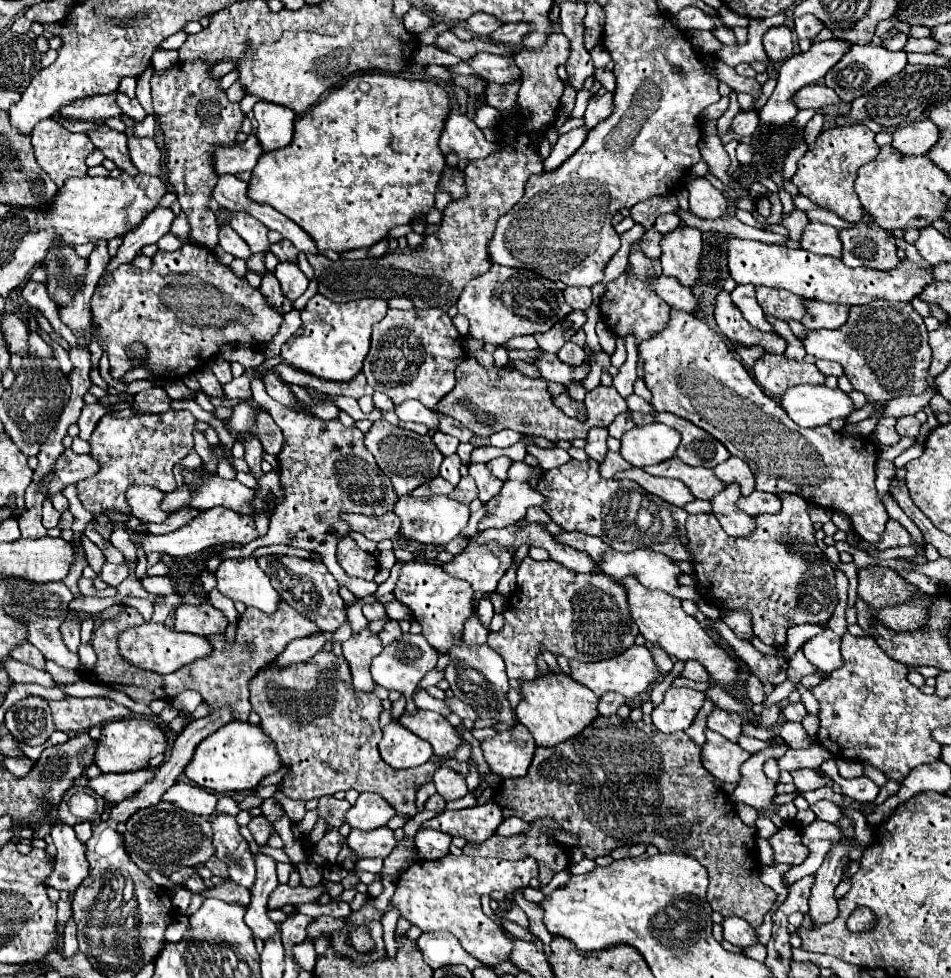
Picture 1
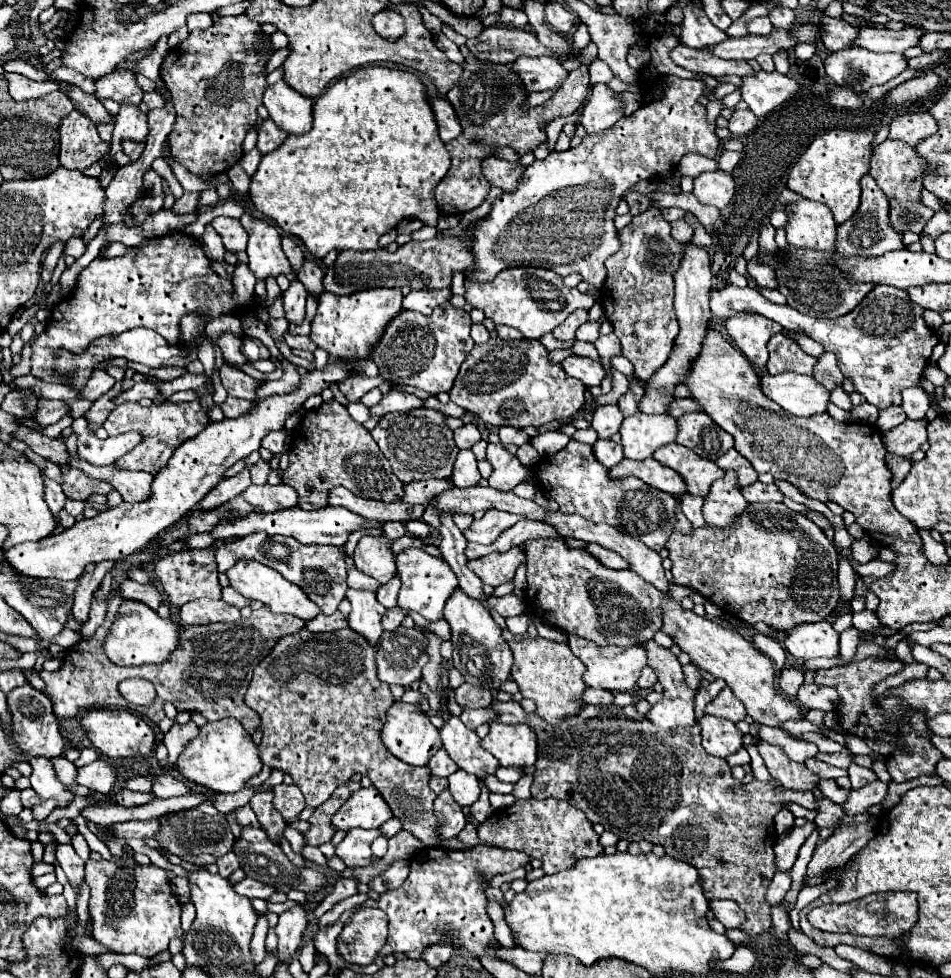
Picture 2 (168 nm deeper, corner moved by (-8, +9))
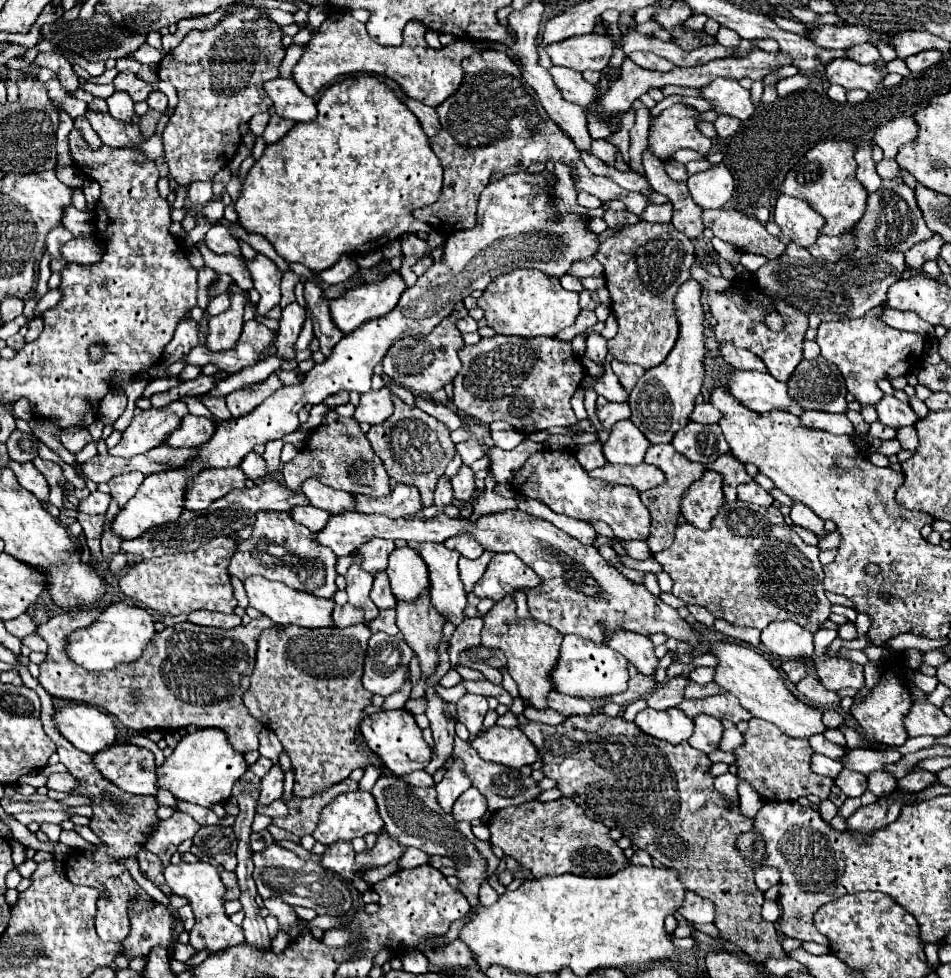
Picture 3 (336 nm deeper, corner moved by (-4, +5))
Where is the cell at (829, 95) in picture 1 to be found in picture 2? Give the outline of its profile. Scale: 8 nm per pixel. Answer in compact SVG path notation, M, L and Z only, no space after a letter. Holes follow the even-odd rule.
M759 70L751 76L743 76L739 92L755 116L765 116L785 100L799 94L801 86L779 72Z

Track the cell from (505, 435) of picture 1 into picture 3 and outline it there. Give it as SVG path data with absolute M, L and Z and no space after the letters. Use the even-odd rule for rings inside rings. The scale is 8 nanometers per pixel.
M505 430L505 432L491 432L491 438L493 438L493 442L495 442L497 448L501 448L501 450L511 450L511 448L515 448L525 436L519 434L519 432L515 432L515 430Z

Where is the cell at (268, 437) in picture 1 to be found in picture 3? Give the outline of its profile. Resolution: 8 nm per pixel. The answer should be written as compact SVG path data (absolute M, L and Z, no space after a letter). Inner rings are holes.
M203 398L201 402L211 410L211 414L215 416L215 420L229 420L231 418L229 416L229 408L227 408L227 404L225 404L223 398Z

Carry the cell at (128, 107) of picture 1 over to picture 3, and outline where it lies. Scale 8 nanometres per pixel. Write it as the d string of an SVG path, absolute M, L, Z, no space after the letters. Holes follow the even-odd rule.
M155 90L155 92L151 92L151 94L149 94L149 98L147 98L147 104L149 104L149 108L151 108L151 110L165 112L165 110L167 110L167 96L165 96L163 92Z

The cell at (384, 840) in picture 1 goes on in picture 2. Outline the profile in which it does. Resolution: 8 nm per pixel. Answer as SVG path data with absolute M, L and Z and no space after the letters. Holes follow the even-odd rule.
M355 828L347 832L343 842L337 846L337 856L345 862L347 868L369 866L371 864L371 842L379 836L379 830L361 830Z

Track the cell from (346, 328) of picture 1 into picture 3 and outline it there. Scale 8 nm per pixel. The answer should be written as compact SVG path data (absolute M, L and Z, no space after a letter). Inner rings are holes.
M393 274L379 284L361 284L347 290L343 296L329 300L329 312L333 324L347 336L353 328L359 328L367 320L385 316L397 306L405 282L401 276Z

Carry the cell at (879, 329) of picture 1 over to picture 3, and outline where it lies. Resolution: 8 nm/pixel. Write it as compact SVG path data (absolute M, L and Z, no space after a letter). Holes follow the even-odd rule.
M881 304L877 308L871 308L861 318L855 318L855 320L839 320L839 322L821 322L817 328L815 341L820 346L821 356L825 360L833 362L839 368L839 372L845 378L845 384L847 384L849 394L853 394L855 400L861 406L867 406L867 404L873 406L873 404L877 404L877 400L883 398L883 392L877 386L879 380L893 380L893 378L899 378L899 376L907 376L907 372L911 372L913 366L915 366L915 358L917 358L917 364L921 364L923 362L923 356L925 356L925 338L921 334L915 334L915 332L903 332L903 330L897 330L897 328L887 326L879 318L879 314L883 314L883 310L887 310L887 304Z

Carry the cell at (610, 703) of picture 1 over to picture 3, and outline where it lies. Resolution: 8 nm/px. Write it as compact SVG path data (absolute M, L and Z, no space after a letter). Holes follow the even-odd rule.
M551 692L547 696L547 704L549 708L557 710L563 716L575 716L575 714L591 714L595 710L593 702L585 700L585 698L577 698L577 696L565 696L561 692Z

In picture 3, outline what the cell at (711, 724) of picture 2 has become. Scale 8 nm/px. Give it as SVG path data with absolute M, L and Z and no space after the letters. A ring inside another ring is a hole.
M701 714L701 716L693 718L693 724L695 724L695 732L689 738L689 744L693 748L705 752L705 754L719 750L719 742L721 742L721 736L723 736L721 722L713 716Z

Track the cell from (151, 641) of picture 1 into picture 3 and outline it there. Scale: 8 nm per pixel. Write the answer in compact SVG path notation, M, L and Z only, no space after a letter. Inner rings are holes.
M113 602L103 610L103 614L87 628L81 628L69 636L69 658L87 670L111 670L117 664L131 664L141 658L145 646L149 646L153 638L153 622L145 608L129 606L125 602Z

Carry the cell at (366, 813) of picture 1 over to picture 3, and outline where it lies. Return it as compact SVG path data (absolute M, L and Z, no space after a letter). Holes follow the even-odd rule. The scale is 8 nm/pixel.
M347 792L335 798L321 812L319 824L313 832L313 838L323 844L337 840L353 840L369 832L381 832L383 820L377 812L375 798L371 792Z

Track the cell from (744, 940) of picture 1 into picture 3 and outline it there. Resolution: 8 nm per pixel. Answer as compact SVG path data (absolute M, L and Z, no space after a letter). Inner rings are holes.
M685 892L685 902L679 910L679 914L695 924L713 924L715 920L715 904L711 900L705 900L693 892Z

